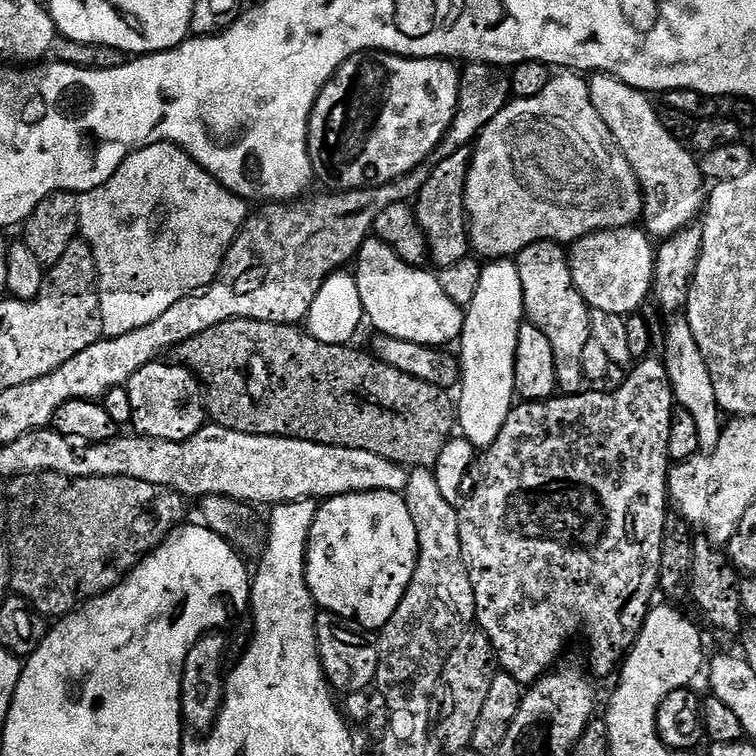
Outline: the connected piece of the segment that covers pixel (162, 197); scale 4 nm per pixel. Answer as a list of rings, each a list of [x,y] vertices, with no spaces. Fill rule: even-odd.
[[[152,144],[148,148],[131,152],[105,184],[100,184],[89,192],[81,192],[78,197],[79,235],[91,246],[96,264],[192,264],[192,289],[196,293],[204,291],[216,280],[220,268],[224,265],[224,255],[228,253],[228,247],[236,241],[242,222],[250,216],[249,201],[223,188],[201,164],[195,164],[176,144]]]

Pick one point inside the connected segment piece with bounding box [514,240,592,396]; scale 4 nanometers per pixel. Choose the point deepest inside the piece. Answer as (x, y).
(551, 301)

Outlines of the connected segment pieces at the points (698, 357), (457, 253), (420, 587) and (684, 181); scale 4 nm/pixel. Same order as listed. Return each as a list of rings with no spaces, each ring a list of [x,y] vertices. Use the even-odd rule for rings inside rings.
[[[676,316],[668,328],[666,340],[664,342],[664,352],[662,351],[662,359],[667,368],[667,374],[671,382],[674,392],[674,399],[679,407],[684,406],[688,412],[687,415],[695,422],[698,430],[699,446],[703,453],[712,453],[720,439],[723,439],[724,433],[720,428],[720,407],[717,402],[717,395],[714,394],[713,379],[710,378],[709,368],[706,366],[705,359],[702,358],[701,351],[698,350],[698,344],[694,341],[693,331],[690,330],[689,320],[686,316]]]
[[[466,147],[460,148],[457,152],[452,152],[428,177],[424,180],[424,185],[420,188],[420,193],[416,196],[414,211],[416,221],[428,243],[428,254],[431,263],[436,263],[437,269],[452,267],[470,256],[470,237],[468,235],[468,212],[464,208],[464,187],[468,177],[468,166],[472,163],[471,151]]]
[[[426,467],[413,468],[409,471],[407,486],[403,490],[403,498],[409,507],[410,516],[419,534],[420,557],[416,560],[414,578],[390,622],[385,628],[379,629],[380,665],[376,675],[375,687],[387,696],[391,715],[404,728],[412,728],[416,724],[416,711],[424,708],[428,700],[416,696],[408,688],[400,684],[432,684],[443,674],[444,664],[448,655],[454,650],[455,644],[466,631],[467,620],[473,619],[475,608],[474,590],[471,589],[470,578],[462,558],[462,542],[459,538],[459,516],[457,507],[452,506],[440,493],[434,470]]]
[[[661,118],[652,124],[652,136],[640,142],[642,152],[636,157],[639,148],[637,141],[625,136],[615,138],[616,145],[622,150],[631,169],[639,180],[643,191],[642,227],[653,239],[665,240],[689,227],[703,213],[708,202],[708,182],[700,168],[700,163],[693,151],[672,136],[664,126]]]

